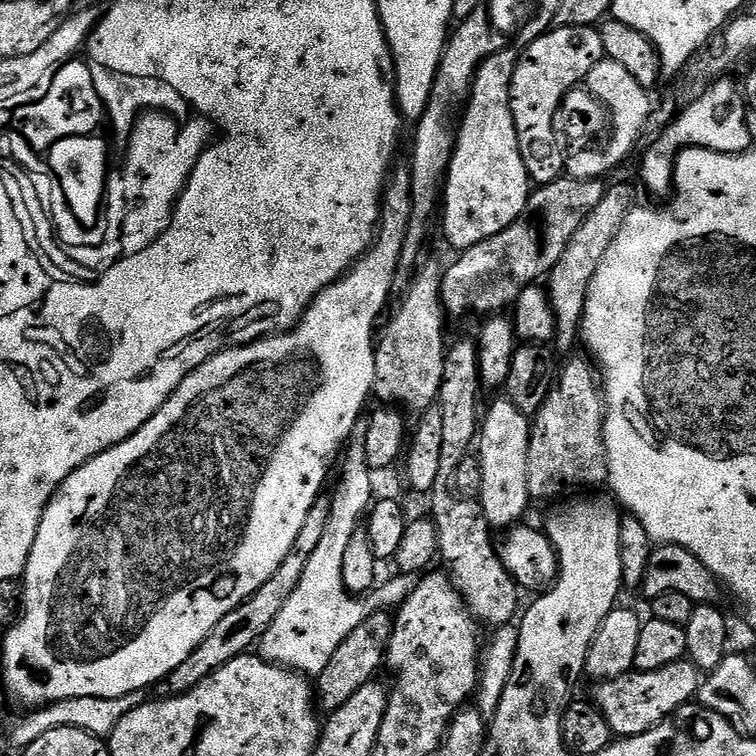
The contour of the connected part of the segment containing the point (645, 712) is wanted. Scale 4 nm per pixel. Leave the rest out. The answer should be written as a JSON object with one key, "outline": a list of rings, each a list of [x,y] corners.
{"outline":[[[690,659],[670,662],[662,670],[631,671],[613,680],[601,680],[595,685],[594,702],[610,722],[612,732],[620,738],[641,736],[646,730],[658,726],[685,704],[697,699],[702,683],[702,672]]]}

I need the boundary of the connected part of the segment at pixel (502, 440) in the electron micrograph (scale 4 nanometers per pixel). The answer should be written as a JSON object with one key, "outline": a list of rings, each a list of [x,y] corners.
{"outline":[[[501,398],[489,408],[487,405],[478,429],[478,459],[482,466],[482,494],[478,499],[493,529],[507,530],[521,523],[528,512],[528,504],[533,503],[530,494],[531,437],[530,418],[522,414],[514,402]]]}

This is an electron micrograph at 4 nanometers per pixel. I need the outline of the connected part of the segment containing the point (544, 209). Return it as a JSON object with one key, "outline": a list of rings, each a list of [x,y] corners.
{"outline":[[[561,178],[539,185],[519,220],[502,230],[502,234],[459,253],[457,260],[443,269],[440,300],[445,313],[449,317],[464,316],[471,308],[477,308],[483,314],[500,314],[514,305],[524,288],[543,281],[562,254],[566,254],[574,230],[578,230],[590,210],[602,202],[605,187],[605,181],[600,178]]]}

